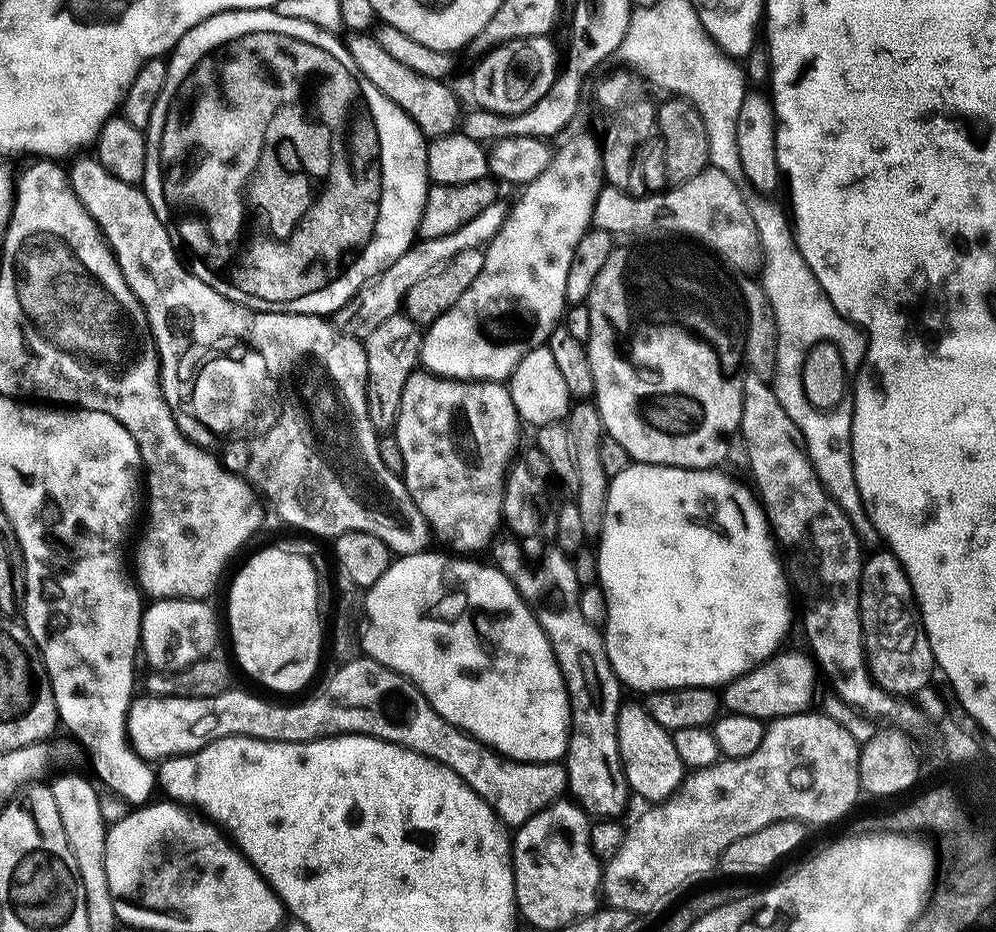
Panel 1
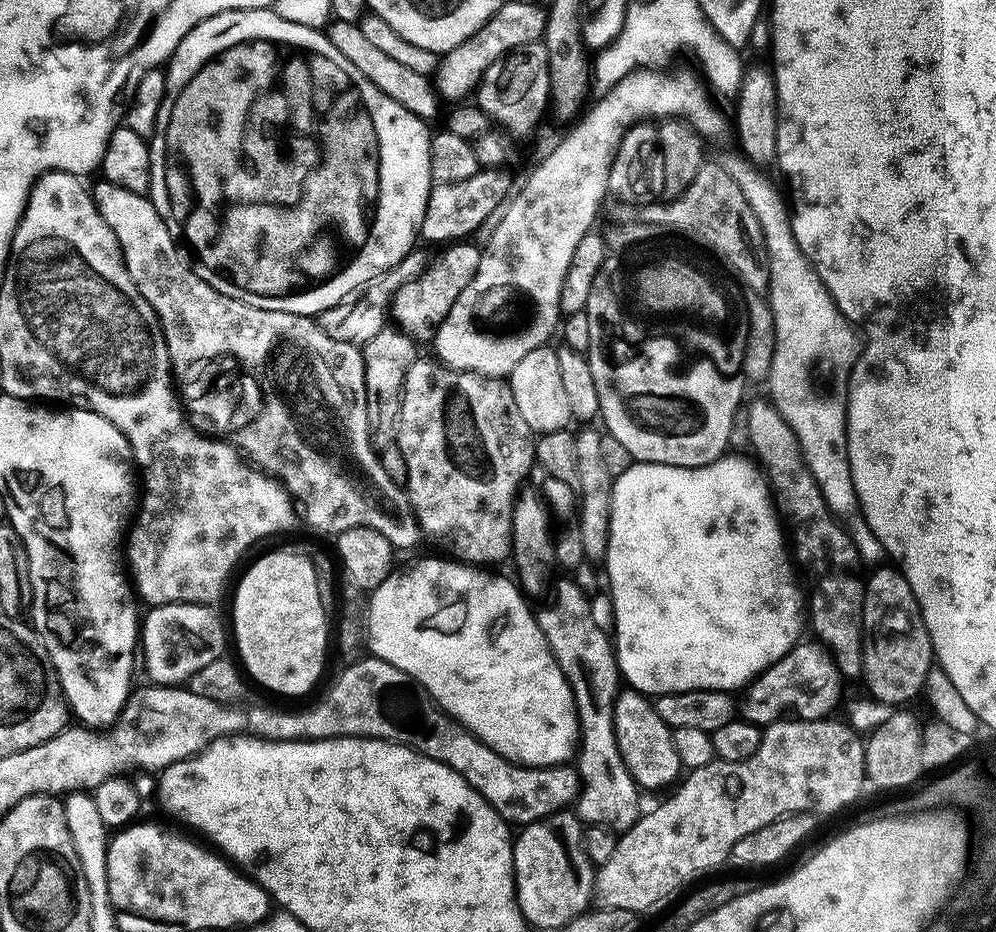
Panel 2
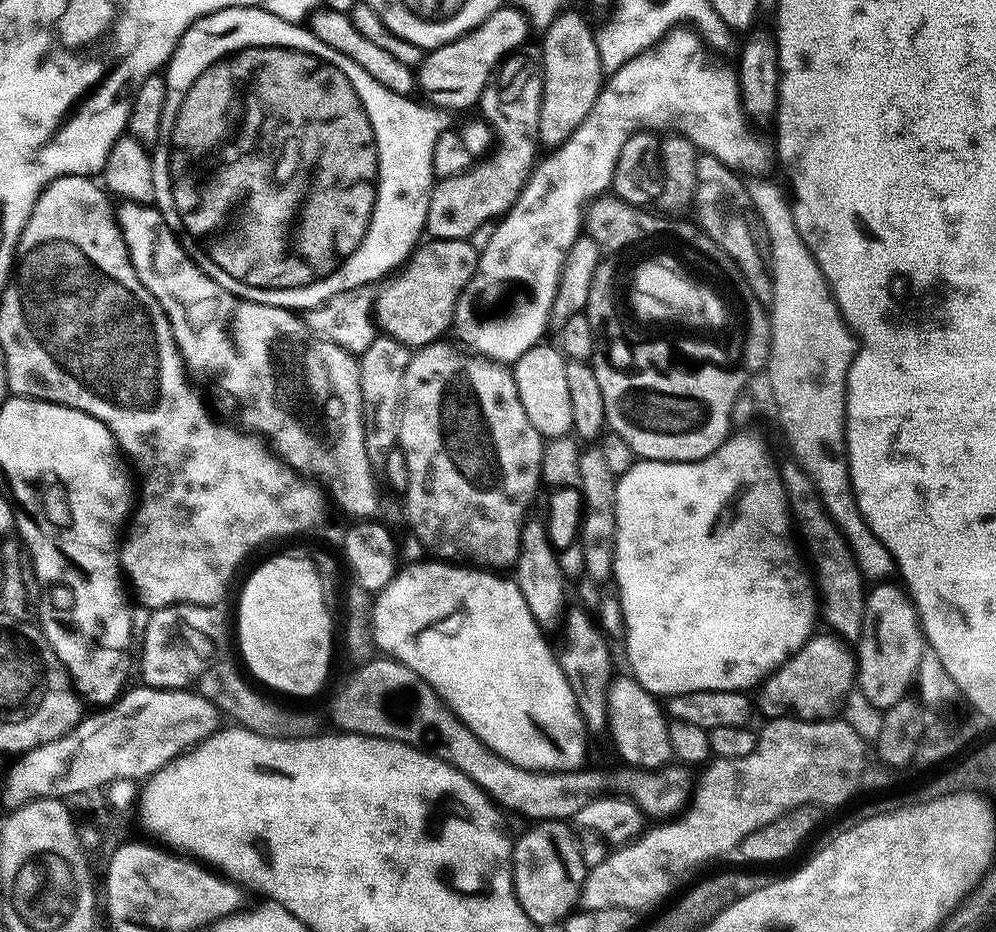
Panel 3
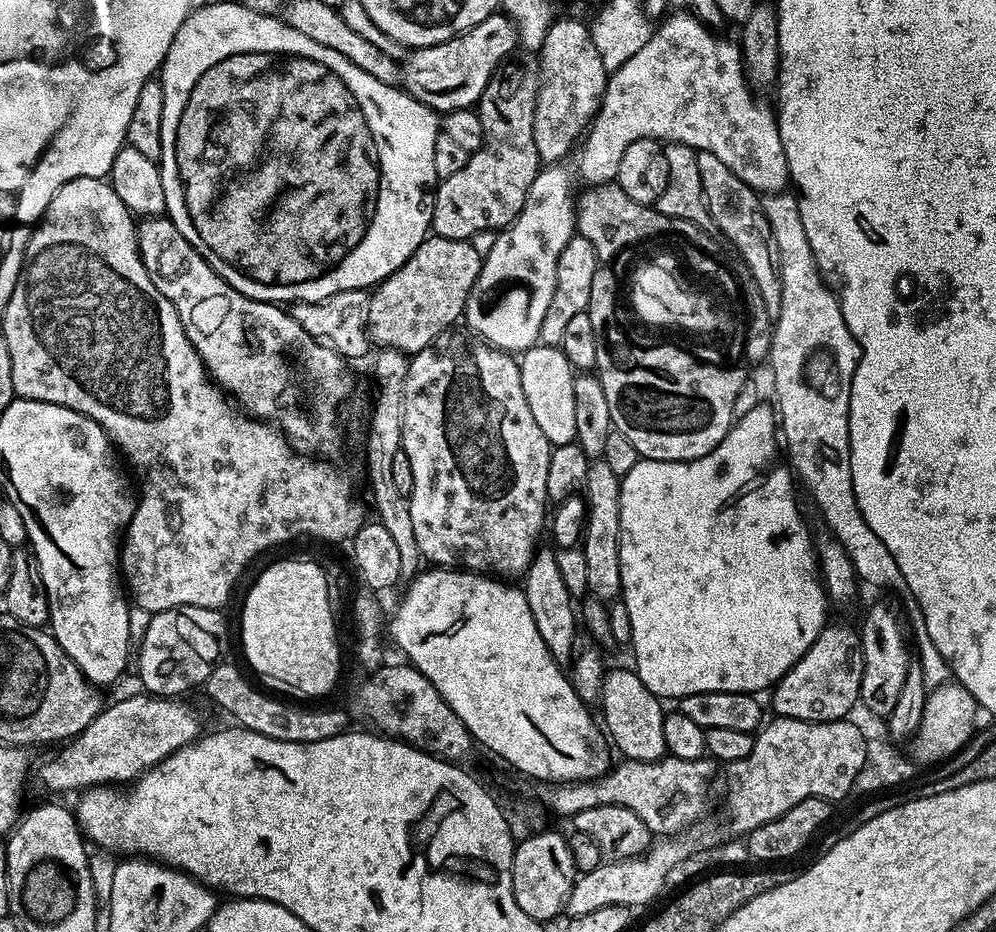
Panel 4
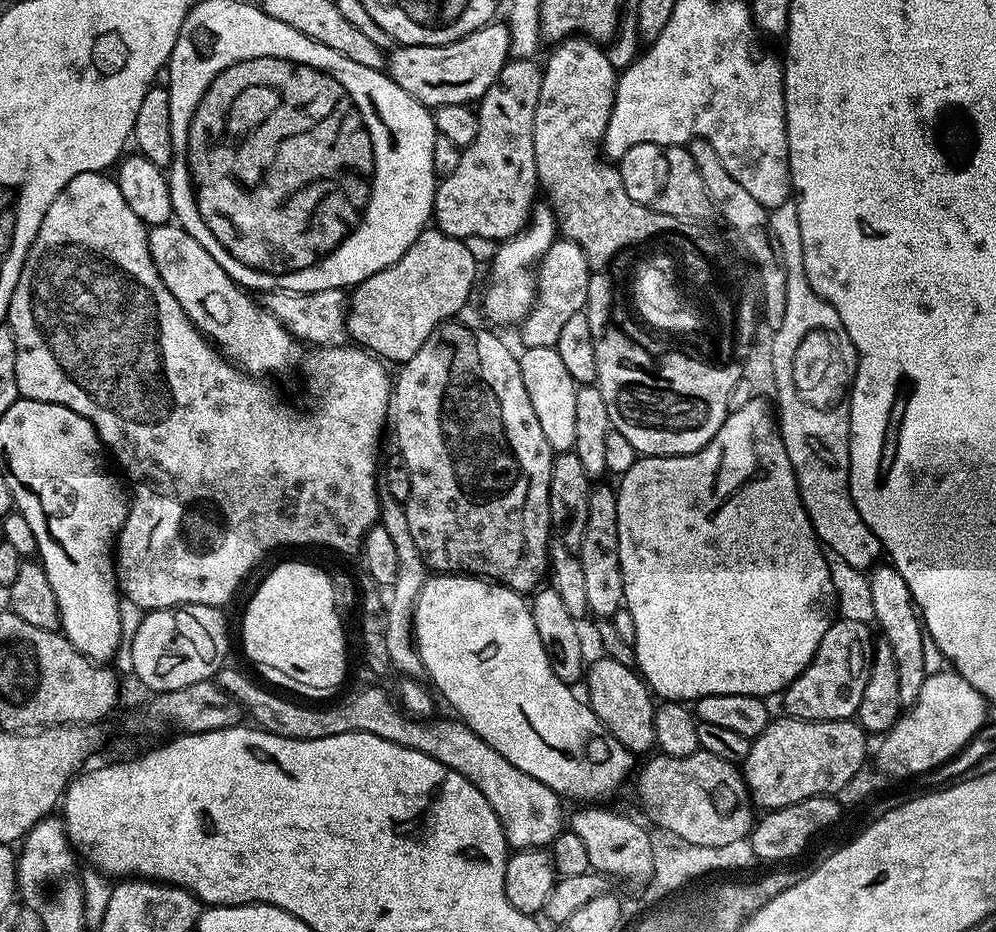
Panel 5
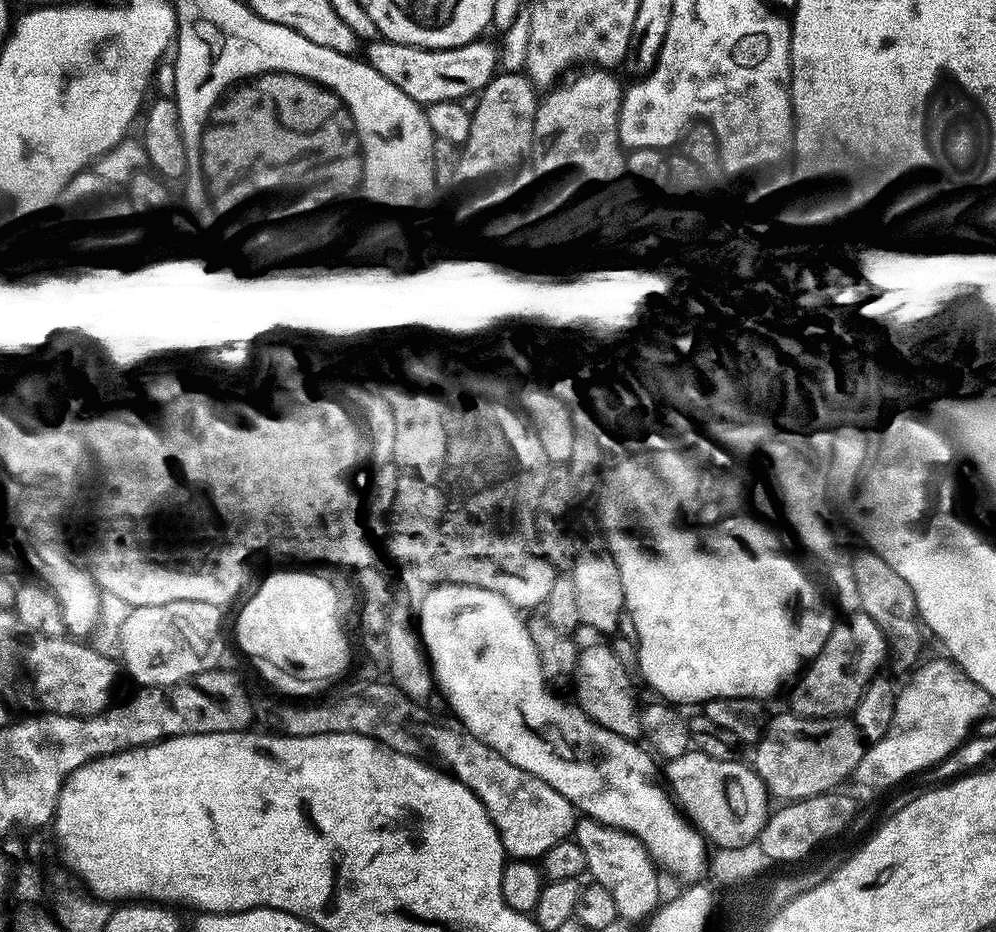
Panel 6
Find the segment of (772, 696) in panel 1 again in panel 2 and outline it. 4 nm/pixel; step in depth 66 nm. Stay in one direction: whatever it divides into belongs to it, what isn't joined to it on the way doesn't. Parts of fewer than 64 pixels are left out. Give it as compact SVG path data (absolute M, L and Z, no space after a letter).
M797 643L743 689L744 697L738 700L738 712L743 719L767 726L785 718L823 720L833 715L832 710L840 700L841 674L819 643L804 643Z

